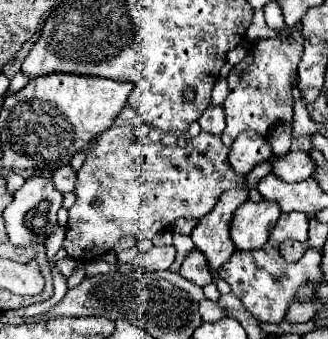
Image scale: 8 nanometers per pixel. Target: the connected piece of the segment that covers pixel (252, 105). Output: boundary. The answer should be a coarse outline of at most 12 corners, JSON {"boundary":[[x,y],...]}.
{"boundary":[[302,25],[258,39],[228,75],[222,143],[292,121]]}

